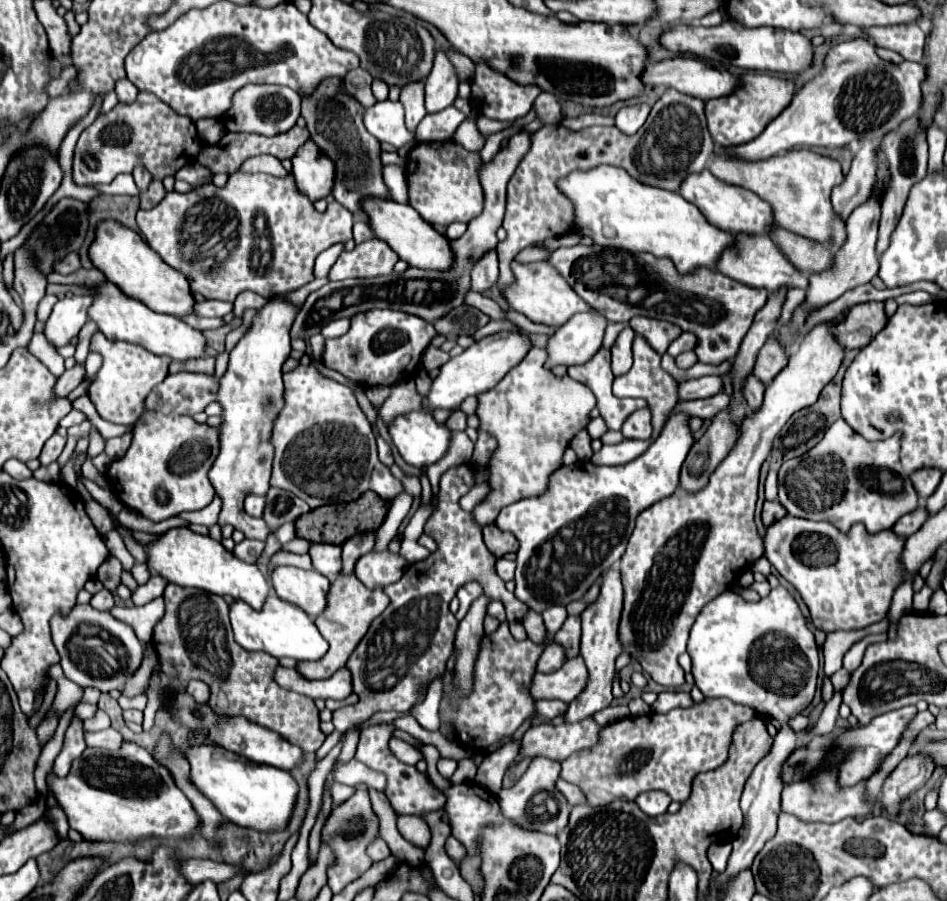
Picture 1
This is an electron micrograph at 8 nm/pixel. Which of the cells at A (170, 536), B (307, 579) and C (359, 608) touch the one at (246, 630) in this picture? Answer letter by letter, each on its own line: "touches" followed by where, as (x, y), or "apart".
A: touches (250, 605)
B: touches (296, 606)
C: touches (322, 638)

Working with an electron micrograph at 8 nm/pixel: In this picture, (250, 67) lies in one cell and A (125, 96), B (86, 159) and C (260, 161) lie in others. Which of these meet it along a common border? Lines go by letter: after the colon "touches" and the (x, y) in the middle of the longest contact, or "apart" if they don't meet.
A: touches (133, 83)
B: touches (167, 105)
C: apart

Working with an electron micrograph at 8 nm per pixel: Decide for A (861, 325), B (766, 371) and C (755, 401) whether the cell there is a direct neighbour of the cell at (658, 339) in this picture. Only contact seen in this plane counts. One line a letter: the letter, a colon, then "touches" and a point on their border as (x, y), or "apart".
A: apart
B: apart
C: apart

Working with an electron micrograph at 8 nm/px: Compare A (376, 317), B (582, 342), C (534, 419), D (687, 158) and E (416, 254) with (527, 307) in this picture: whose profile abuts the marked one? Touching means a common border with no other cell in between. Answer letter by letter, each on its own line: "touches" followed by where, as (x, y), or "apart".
A: apart
B: touches (572, 316)
C: apart
D: touches (513, 276)
E: apart

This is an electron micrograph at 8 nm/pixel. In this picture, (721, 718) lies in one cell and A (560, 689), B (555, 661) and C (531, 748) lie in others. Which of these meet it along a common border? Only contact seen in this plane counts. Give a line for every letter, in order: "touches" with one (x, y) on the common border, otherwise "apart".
A: apart
B: apart
C: touches (583, 748)

